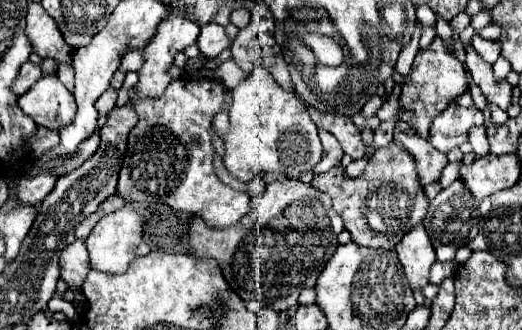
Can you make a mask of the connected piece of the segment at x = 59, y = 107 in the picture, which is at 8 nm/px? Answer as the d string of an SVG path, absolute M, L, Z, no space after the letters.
M56 74L42 76L24 96L18 98L18 106L36 122L36 126L48 130L60 130L64 124L72 124L76 114L74 96L64 88Z

